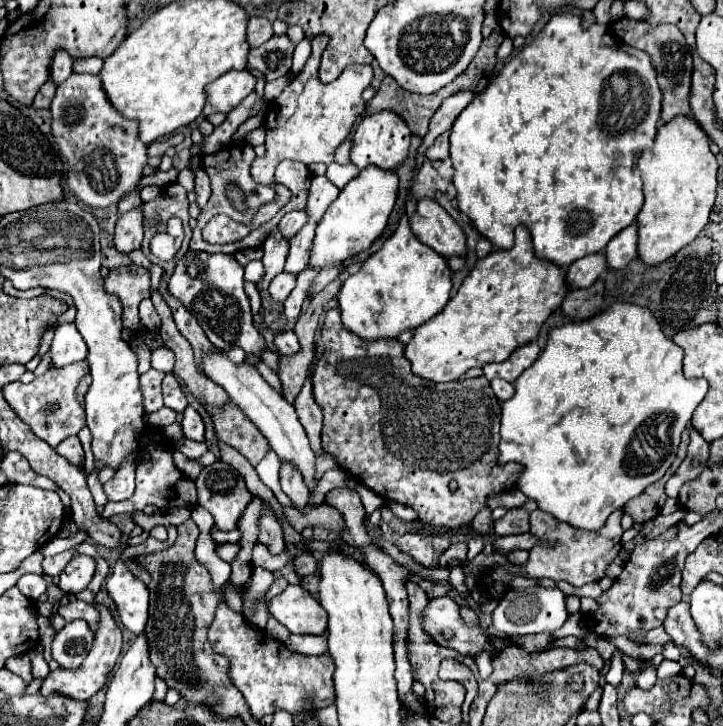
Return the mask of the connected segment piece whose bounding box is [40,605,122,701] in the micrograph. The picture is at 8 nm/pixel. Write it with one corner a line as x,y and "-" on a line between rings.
100,605
98,607
100,613
102,613
102,625
98,629
98,637
94,639
94,645
88,653
88,657
84,659
84,663
78,667
78,669
72,669
72,671
66,671
66,669
56,669
56,671
50,671
50,675
44,679
42,683
42,689
40,693
44,697
52,695
52,693
58,693
58,695
64,695
64,697
70,697
70,699
76,699
76,701
88,701
92,695
96,695
108,681
108,673
114,669
116,665
116,659
120,655
120,647
122,647
122,631
120,627
116,625
116,621
112,619
110,611

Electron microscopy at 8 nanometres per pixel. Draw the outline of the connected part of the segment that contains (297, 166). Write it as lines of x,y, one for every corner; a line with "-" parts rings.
283,160
274,173
274,183
282,183
290,189
292,197
288,207
290,211
303,210
306,206
306,193
312,181
312,173
299,161

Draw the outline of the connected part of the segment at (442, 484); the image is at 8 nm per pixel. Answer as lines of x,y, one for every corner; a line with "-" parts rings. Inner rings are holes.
332,307
326,311
324,315
324,325
320,329
320,337
316,339
316,355
322,355
314,369
312,369
312,393
314,393
314,401
318,403
318,407
322,409
324,415
324,427
322,427
322,447
324,453
332,455
338,465
342,469
346,469
350,475
354,475
358,481
362,481
362,485
366,485
368,489
372,489
376,495
382,495
388,501
396,501
396,503
404,503
408,507
412,507
418,515
420,521
424,525
436,525
436,527
446,527
446,529
454,529
454,527
468,527
474,519
474,515
486,507
486,497
492,493
500,493
506,491
514,485
516,475
518,475
518,465
510,463
506,467
498,467
496,459
498,459
498,443
500,443
500,403
494,397
494,391
490,389
490,381
486,377
478,377
478,379
460,379
460,381
452,381
452,383
432,383
426,381
418,375
412,375
410,371
410,361
404,357
404,345
400,341
362,341
360,337
354,337
354,333
346,331
342,327
342,319
340,319
340,309
-
456,479
458,481
458,491
452,493
448,483

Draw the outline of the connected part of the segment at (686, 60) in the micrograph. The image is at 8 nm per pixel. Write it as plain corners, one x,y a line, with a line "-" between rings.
622,17
614,23
610,27
612,35
616,33
616,37
622,39
626,45
648,53
652,59
652,65
654,65
656,75
658,75
656,79
658,79
658,85
662,89
662,123
668,123
678,115
686,115
686,117
692,115
690,103
688,103
692,55
690,55
690,49
688,49
688,43
686,43
682,31
676,25
652,27
652,25
646,25
646,21
636,21
636,19
628,19
628,17

